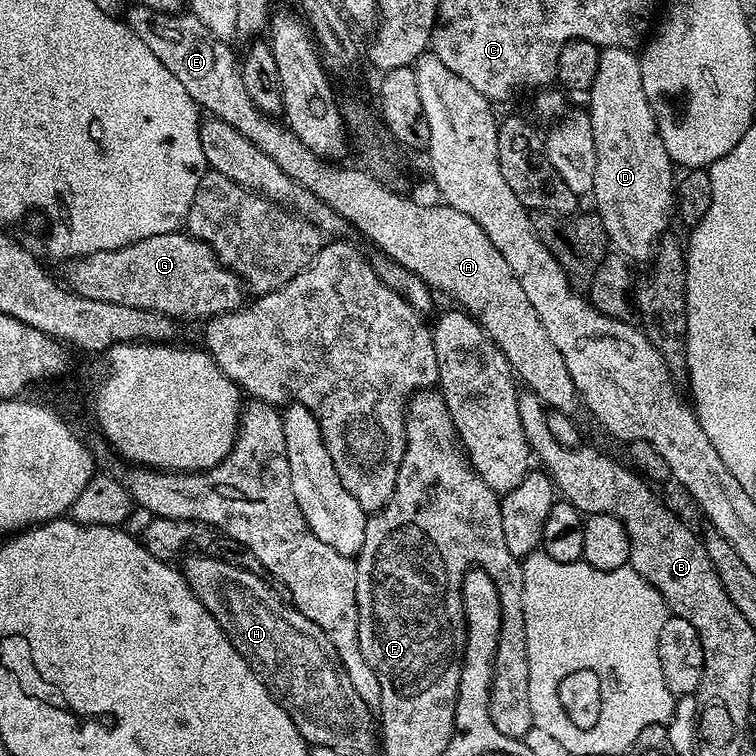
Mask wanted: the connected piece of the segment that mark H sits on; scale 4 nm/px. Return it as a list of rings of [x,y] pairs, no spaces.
[[[192,556],[185,562],[182,567],[182,575],[188,581],[188,588],[198,598],[198,602],[202,602],[202,606],[209,612],[211,616],[218,622],[218,626],[226,634],[226,638],[234,646],[234,650],[238,650],[238,654],[247,664],[254,669],[257,676],[272,693],[272,697],[276,699],[280,705],[287,710],[290,718],[294,722],[294,726],[298,726],[298,730],[302,734],[302,738],[307,740],[309,745],[318,747],[332,747],[342,751],[356,751],[359,754],[365,754],[372,747],[378,744],[378,720],[374,715],[373,709],[368,707],[366,702],[362,702],[362,698],[358,698],[358,690],[354,690],[354,685],[350,682],[350,674],[346,674],[340,666],[340,659],[334,650],[334,646],[330,646],[330,638],[326,638],[326,634],[322,634],[322,630],[314,622],[310,622],[310,618],[306,618],[295,606],[286,602],[285,597],[279,591],[275,592],[271,588],[273,585],[269,583],[263,575],[255,576],[248,568],[239,568],[236,564],[231,564],[228,560],[219,560],[216,556]]]

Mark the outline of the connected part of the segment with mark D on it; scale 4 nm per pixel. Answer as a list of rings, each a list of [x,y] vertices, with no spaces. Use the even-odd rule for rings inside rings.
[[[605,48],[601,51],[600,61],[598,62],[598,74],[594,78],[594,86],[591,92],[587,93],[586,105],[588,117],[590,118],[590,126],[594,134],[594,150],[596,151],[596,165],[594,166],[594,186],[592,187],[591,195],[596,196],[595,211],[602,218],[602,222],[608,231],[608,239],[611,247],[615,249],[619,255],[627,258],[629,261],[644,260],[643,262],[651,261],[656,255],[656,250],[660,246],[660,241],[665,239],[668,228],[668,219],[673,219],[674,216],[674,176],[672,180],[672,171],[674,165],[670,154],[666,150],[666,146],[662,142],[662,134],[656,125],[656,119],[652,113],[650,102],[646,98],[646,90],[642,90],[642,70],[640,69],[640,56],[635,51],[627,48]]]

